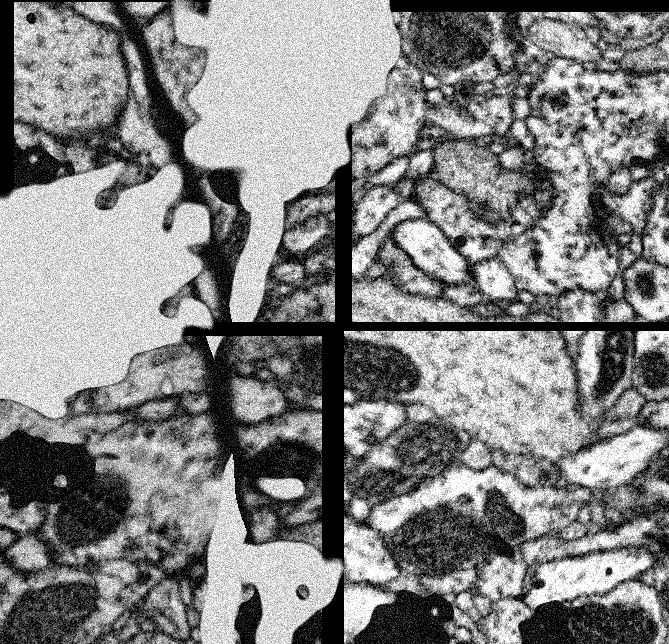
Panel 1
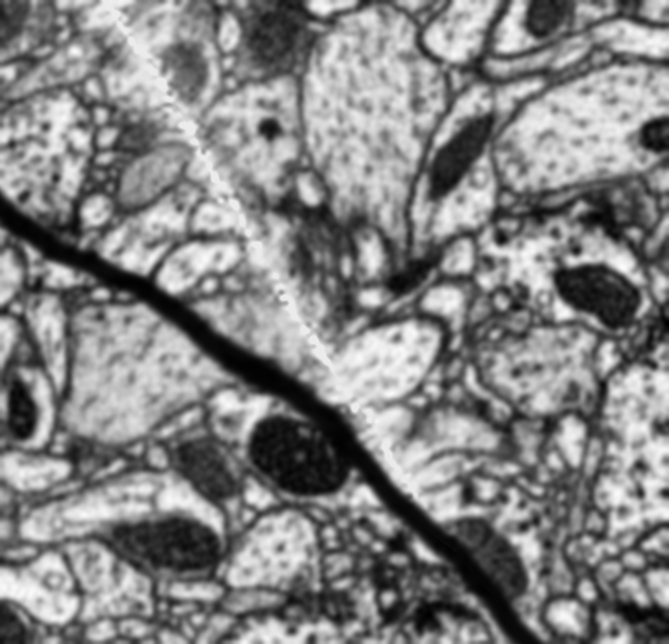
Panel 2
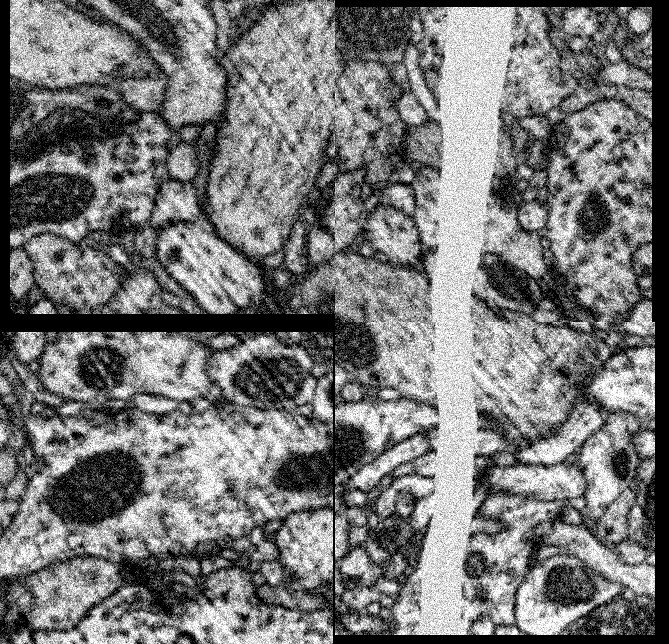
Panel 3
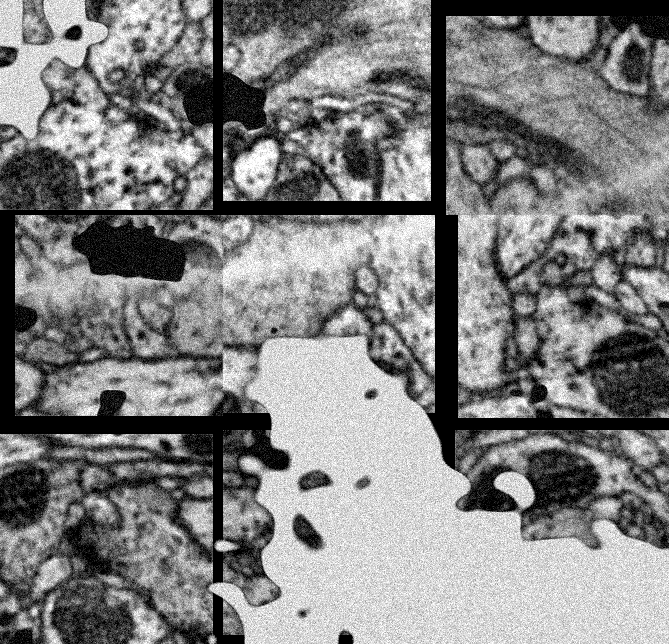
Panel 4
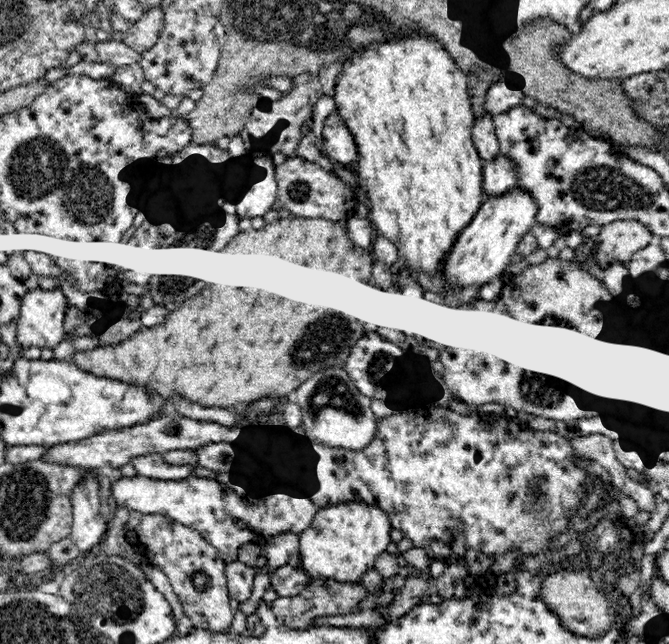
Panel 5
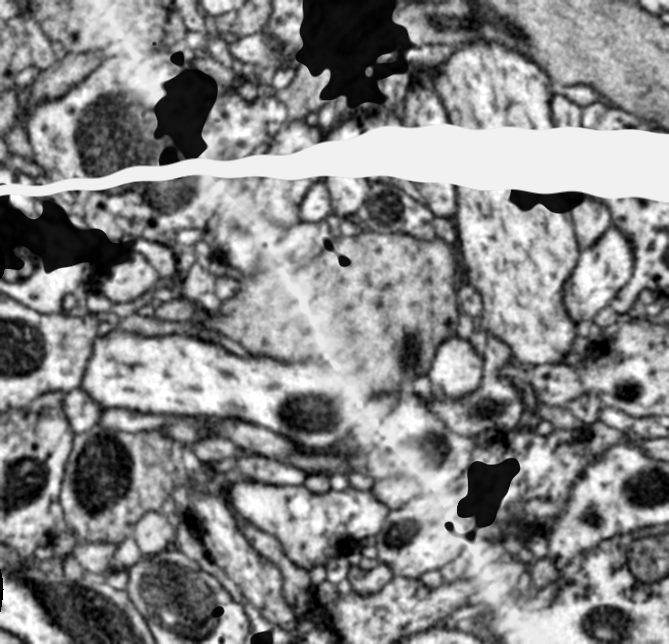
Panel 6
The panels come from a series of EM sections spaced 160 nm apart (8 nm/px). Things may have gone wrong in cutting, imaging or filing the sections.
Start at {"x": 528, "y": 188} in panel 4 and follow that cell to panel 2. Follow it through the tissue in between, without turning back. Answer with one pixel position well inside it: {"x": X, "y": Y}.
{"x": 447, "y": 300}

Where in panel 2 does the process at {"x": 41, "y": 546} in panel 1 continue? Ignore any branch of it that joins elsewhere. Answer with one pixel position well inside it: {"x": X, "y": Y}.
{"x": 568, "y": 616}

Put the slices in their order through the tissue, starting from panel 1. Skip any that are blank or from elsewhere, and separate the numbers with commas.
1, 2, 3, 5, 6, 4

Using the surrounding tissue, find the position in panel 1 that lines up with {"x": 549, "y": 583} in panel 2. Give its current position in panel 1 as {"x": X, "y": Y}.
{"x": 21, "y": 531}

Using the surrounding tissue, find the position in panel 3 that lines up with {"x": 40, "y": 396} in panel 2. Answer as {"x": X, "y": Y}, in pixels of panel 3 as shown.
{"x": 616, "y": 422}

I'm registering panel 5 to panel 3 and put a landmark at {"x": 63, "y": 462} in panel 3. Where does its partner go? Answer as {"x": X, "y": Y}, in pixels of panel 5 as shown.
{"x": 572, "y": 483}

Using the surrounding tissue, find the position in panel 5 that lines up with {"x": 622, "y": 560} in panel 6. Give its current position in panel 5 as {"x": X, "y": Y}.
{"x": 546, "y": 557}

